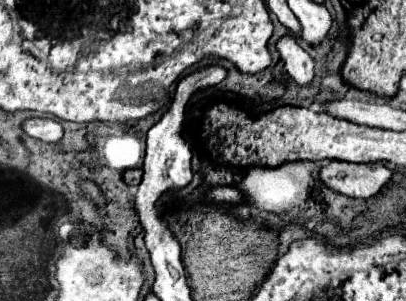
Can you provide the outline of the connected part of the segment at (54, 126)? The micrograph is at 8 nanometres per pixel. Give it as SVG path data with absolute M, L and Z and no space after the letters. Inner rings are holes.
M28 119L24 121L24 133L34 139L42 139L46 143L58 143L64 135L62 125L52 119Z

